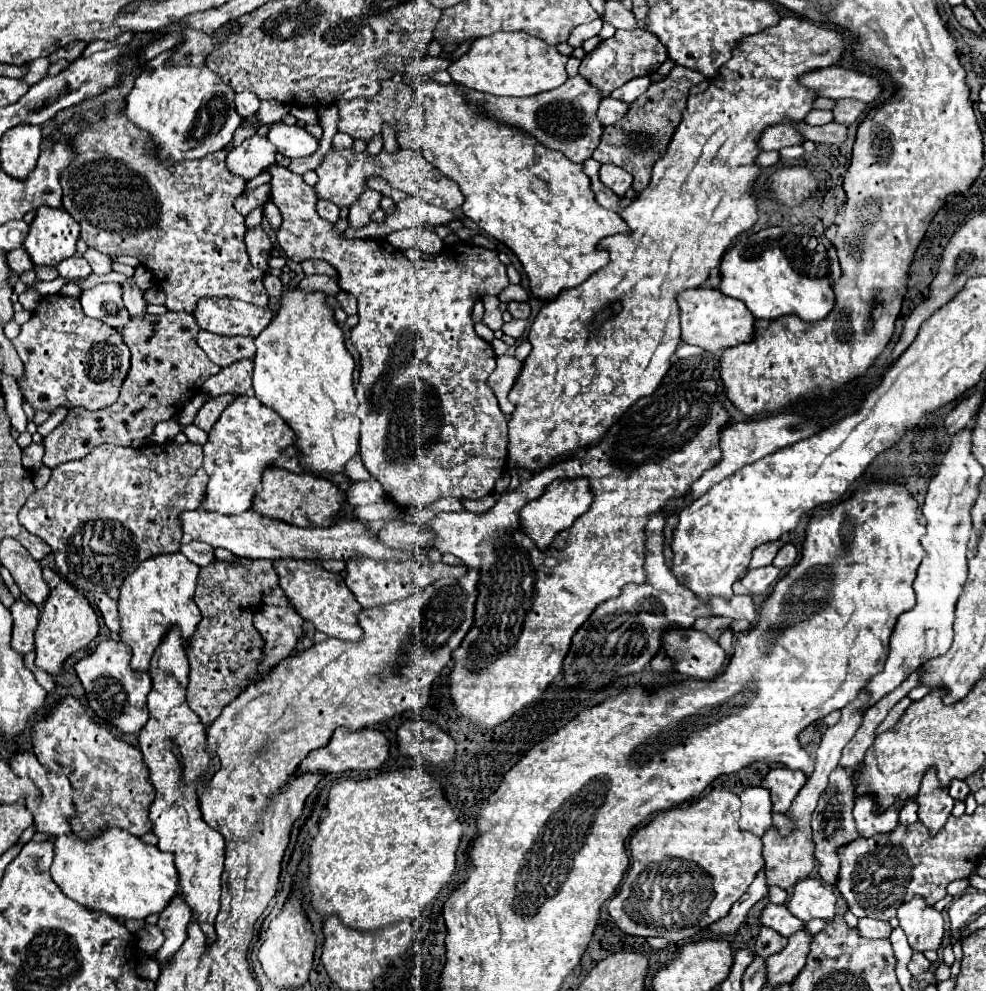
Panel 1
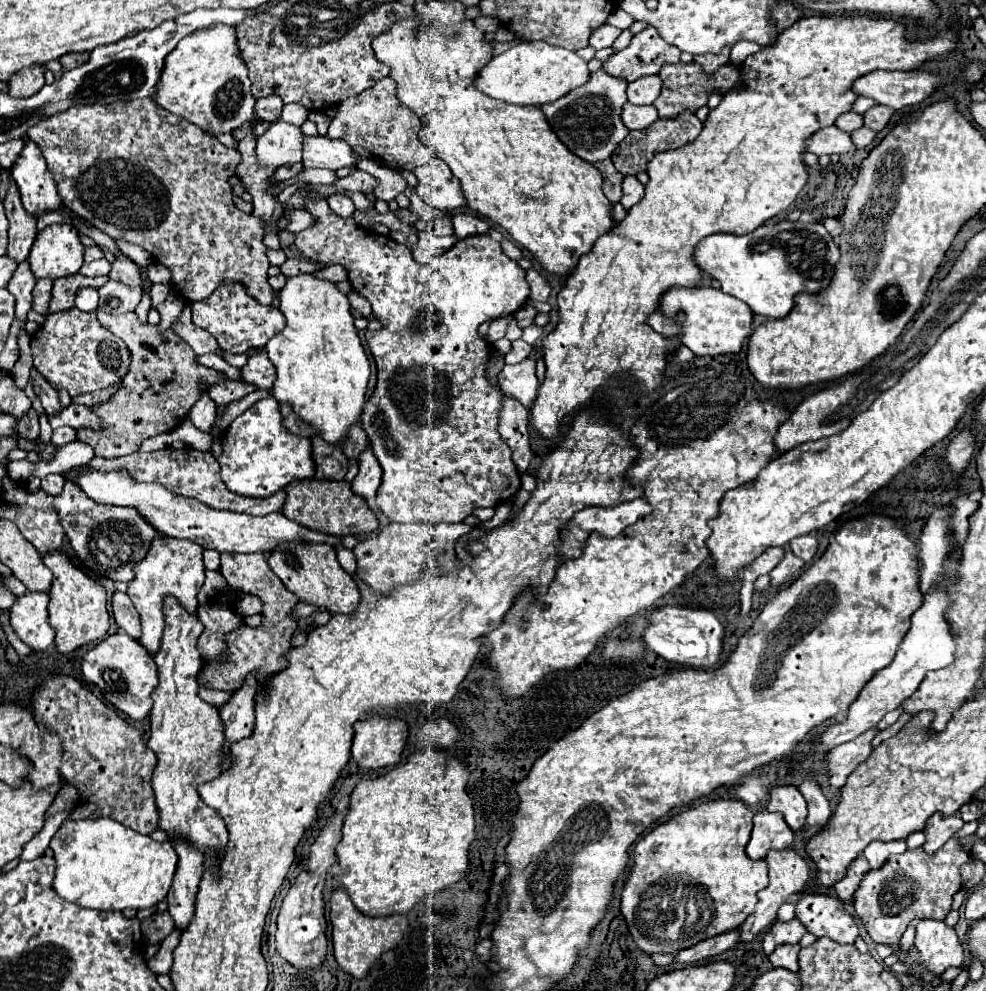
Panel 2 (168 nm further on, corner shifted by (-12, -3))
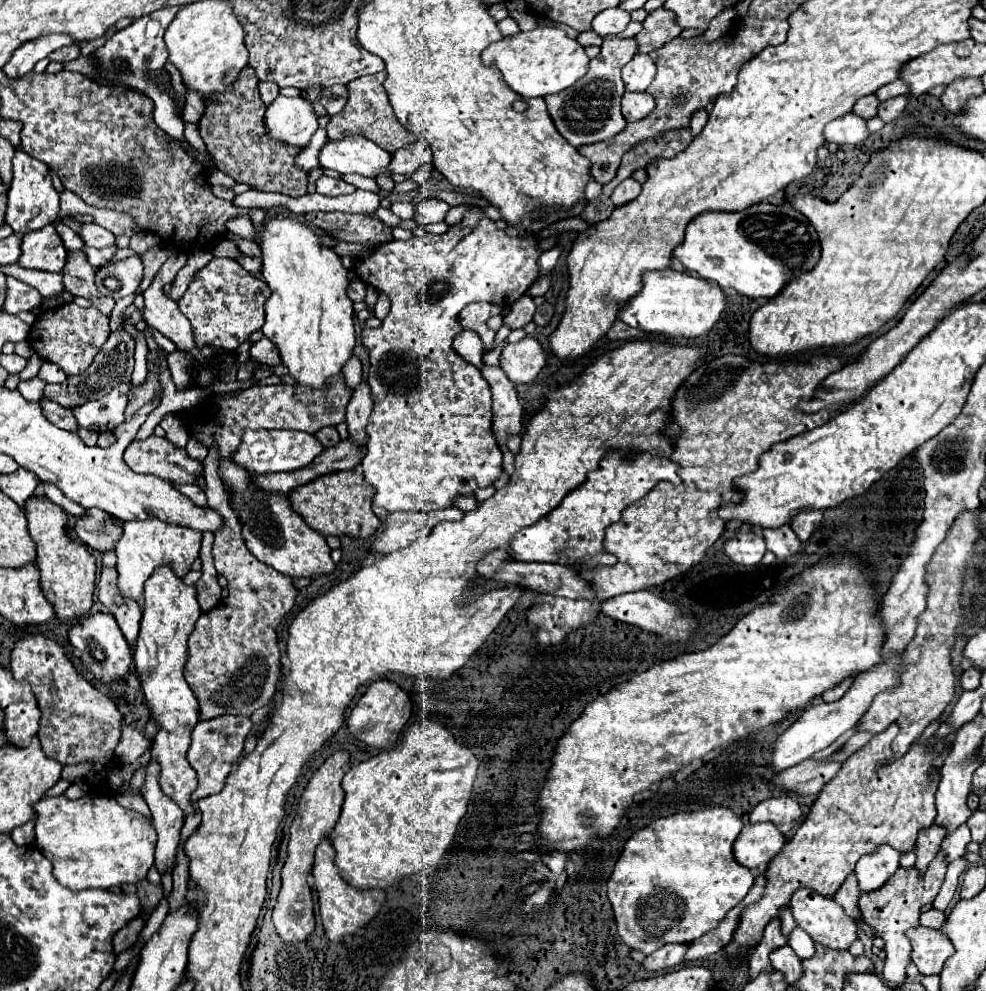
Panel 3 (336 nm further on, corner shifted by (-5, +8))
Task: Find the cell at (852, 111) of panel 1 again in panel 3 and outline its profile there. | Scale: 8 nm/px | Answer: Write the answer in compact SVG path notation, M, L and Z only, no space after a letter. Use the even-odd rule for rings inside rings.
M893 97L893 99L887 99L879 105L879 117L883 119L883 123L891 123L895 119L899 119L903 115L907 107L907 97Z

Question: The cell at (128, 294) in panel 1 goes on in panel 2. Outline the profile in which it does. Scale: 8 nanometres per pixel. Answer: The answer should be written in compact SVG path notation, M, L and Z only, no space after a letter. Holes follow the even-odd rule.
M116 258L108 278L116 280L116 282L122 282L126 286L142 286L142 278L140 278L138 266L132 260L126 260L126 258Z

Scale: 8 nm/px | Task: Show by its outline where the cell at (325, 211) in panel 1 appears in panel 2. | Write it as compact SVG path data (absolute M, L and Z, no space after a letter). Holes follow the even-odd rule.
M332 194L328 198L328 206L342 218L350 218L354 214L354 202L348 198L348 196L342 196L342 194Z

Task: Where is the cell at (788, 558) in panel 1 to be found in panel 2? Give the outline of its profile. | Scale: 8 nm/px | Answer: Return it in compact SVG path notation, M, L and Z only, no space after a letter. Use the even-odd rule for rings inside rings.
M808 534L808 536L802 536L802 538L794 538L794 542L790 542L790 550L800 558L804 560L806 564L812 562L814 554L816 554L816 548L818 548L818 540Z

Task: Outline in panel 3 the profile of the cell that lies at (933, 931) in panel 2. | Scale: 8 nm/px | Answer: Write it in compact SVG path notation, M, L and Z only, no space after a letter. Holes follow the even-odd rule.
M917 927L911 929L907 935L913 945L911 961L917 965L921 975L939 975L943 963L955 953L955 947L941 931Z

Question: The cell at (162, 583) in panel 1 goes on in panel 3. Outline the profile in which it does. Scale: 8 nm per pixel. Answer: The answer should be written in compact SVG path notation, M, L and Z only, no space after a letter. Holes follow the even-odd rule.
M149 515L143 521L123 523L123 535L115 545L121 593L135 599L137 603L141 603L143 601L143 583L153 573L153 569L161 567L161 565L171 565L175 569L175 573L179 577L183 577L199 555L201 537L203 537L203 533L197 529L163 523L161 519L155 519L155 515Z

